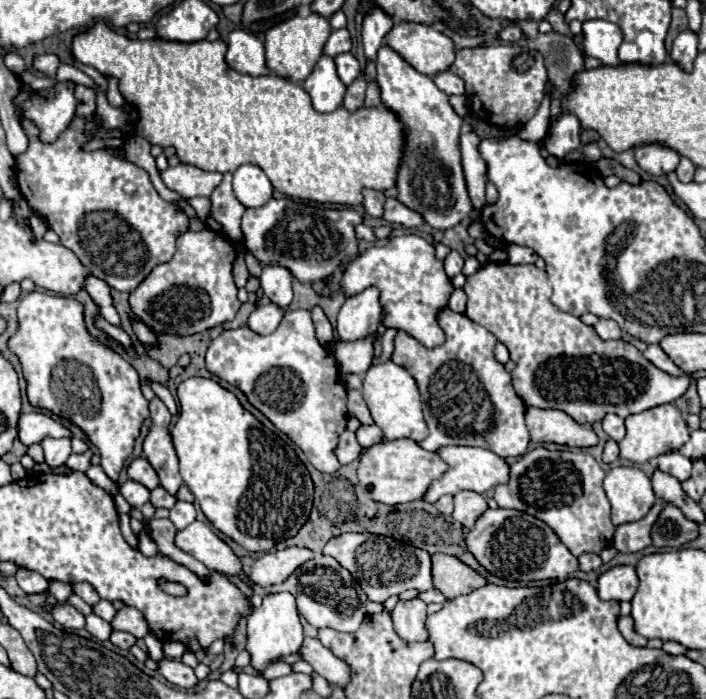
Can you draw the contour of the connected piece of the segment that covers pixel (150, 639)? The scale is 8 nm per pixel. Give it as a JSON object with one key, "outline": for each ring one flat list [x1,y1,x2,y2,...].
{"outline":[[146,634,146,636,144,636,144,644,146,644,148,654,150,654,152,660,158,662,158,660,164,658,164,654,162,654,162,642,160,642,154,634]]}

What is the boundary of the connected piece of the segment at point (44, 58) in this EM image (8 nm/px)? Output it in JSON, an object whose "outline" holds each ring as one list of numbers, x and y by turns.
{"outline":[[40,54,34,58,34,68,48,74,48,76,54,76,56,74,56,68,58,68,58,56,56,54]]}

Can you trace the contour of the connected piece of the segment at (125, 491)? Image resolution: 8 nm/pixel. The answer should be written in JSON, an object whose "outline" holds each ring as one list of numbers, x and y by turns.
{"outline":[[128,480,120,486,120,494,132,504,132,508,142,508,144,502,150,500,150,490,146,486,142,486,140,482]]}

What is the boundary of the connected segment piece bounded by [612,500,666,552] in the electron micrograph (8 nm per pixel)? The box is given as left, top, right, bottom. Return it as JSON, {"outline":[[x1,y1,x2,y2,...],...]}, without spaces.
{"outline":[[656,502,650,512,640,520,640,522,630,522,630,524,622,524,616,528,616,534,614,534,614,548,618,552,638,552,646,546,652,544,652,536,650,536,650,528,652,524,656,522,658,514,664,510,666,502]]}

